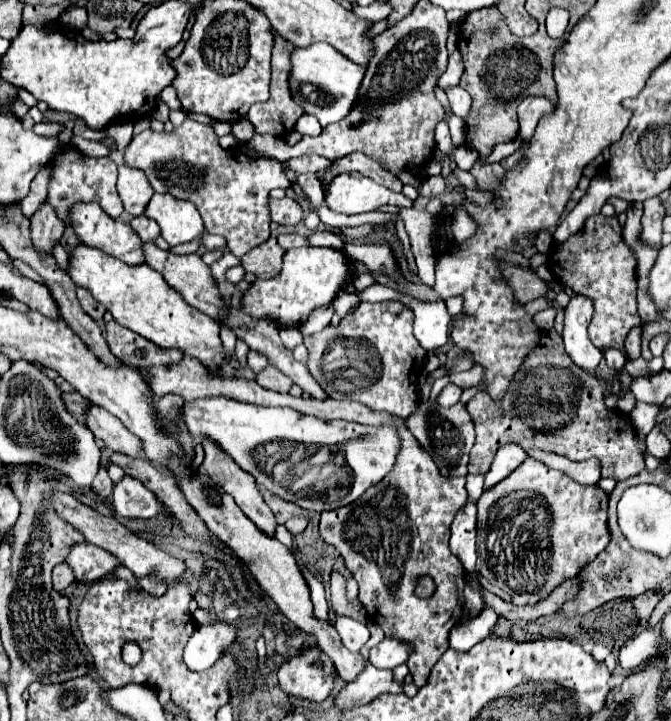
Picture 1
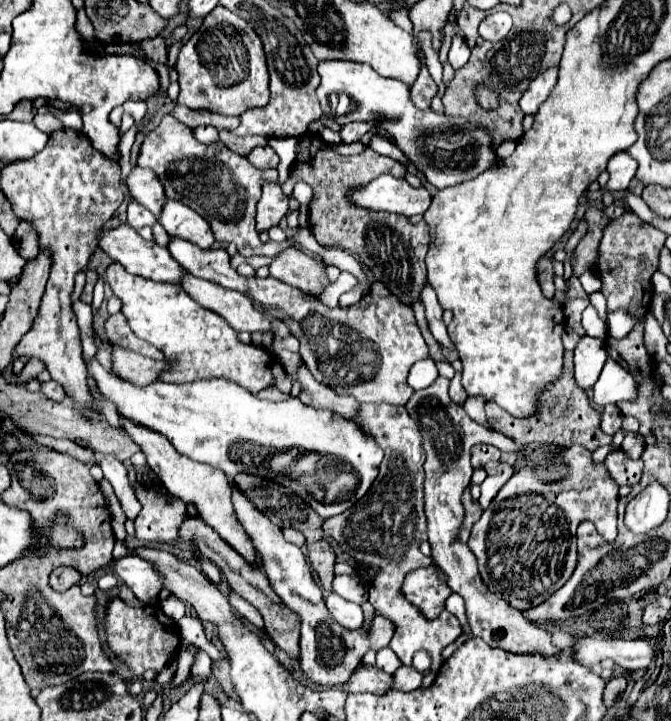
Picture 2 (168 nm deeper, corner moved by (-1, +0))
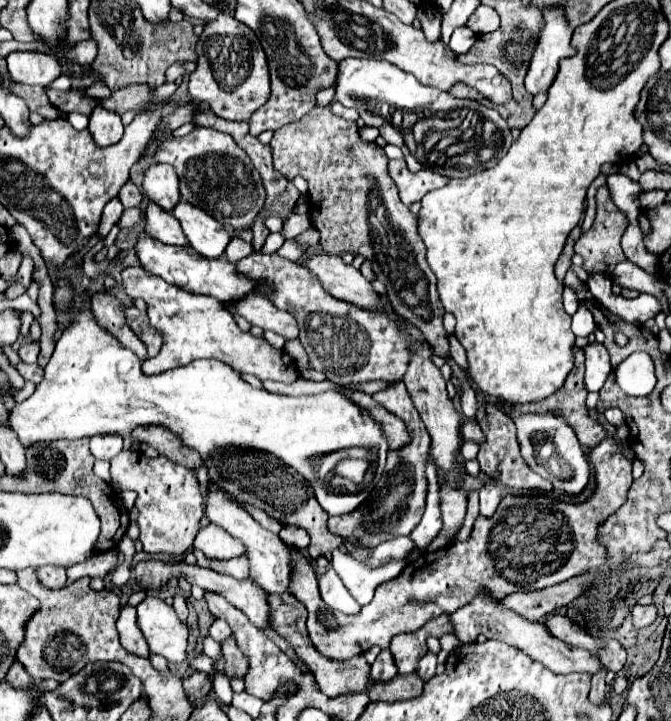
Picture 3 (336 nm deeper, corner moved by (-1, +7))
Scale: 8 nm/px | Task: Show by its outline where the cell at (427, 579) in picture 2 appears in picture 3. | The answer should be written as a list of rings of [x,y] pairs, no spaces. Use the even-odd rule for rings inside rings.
[[[603,439],[597,447],[591,449],[591,463],[595,465],[595,481],[597,487],[593,495],[585,503],[563,503],[553,501],[547,495],[539,497],[513,497],[507,495],[501,499],[495,515],[491,519],[477,517],[473,523],[471,537],[463,543],[453,543],[449,547],[443,547],[441,551],[429,551],[415,559],[415,563],[409,563],[401,577],[381,583],[375,589],[375,597],[371,603],[361,607],[357,615],[345,615],[339,611],[333,611],[325,607],[319,591],[317,591],[317,577],[313,571],[313,565],[301,555],[301,551],[291,549],[293,553],[293,577],[291,577],[291,593],[307,607],[307,631],[311,635],[313,645],[317,651],[329,659],[351,659],[355,655],[361,655],[369,651],[373,645],[379,645],[381,649],[387,649],[391,639],[399,633],[411,633],[421,629],[427,619],[435,619],[439,615],[451,615],[465,603],[469,603],[475,595],[489,595],[491,599],[503,599],[517,591],[531,591],[531,589],[545,589],[557,583],[563,583],[567,579],[573,579],[577,575],[585,575],[601,565],[607,563],[607,549],[603,543],[597,541],[601,523],[613,515],[625,501],[627,491],[633,483],[631,477],[631,463],[623,459],[625,445],[617,445],[613,439]]]

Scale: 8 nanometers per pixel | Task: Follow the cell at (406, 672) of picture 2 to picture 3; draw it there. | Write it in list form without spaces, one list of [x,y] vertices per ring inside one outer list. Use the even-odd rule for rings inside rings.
[[[427,653],[427,655],[419,661],[417,675],[419,675],[423,681],[429,681],[429,679],[435,675],[435,667],[437,667],[437,655]]]

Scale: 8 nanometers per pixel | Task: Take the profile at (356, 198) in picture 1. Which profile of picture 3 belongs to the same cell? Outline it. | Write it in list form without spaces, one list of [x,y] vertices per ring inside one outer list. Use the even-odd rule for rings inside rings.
[[[391,159],[389,161],[389,175],[397,183],[399,197],[405,205],[421,201],[423,195],[427,195],[429,191],[445,187],[445,183],[449,183],[449,177],[445,177],[433,169],[411,173],[403,159]]]

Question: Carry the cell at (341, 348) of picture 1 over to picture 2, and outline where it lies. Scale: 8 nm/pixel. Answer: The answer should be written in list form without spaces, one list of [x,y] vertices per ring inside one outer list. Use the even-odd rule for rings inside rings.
[[[171,238],[171,256],[193,276],[217,282],[225,288],[239,290],[259,300],[275,318],[285,320],[291,334],[301,342],[299,354],[317,382],[329,386],[337,394],[349,394],[357,402],[385,402],[405,406],[413,396],[413,388],[407,384],[409,368],[429,356],[427,344],[421,336],[413,310],[405,306],[395,294],[389,294],[387,286],[373,282],[371,292],[357,304],[347,308],[327,308],[315,298],[303,296],[297,288],[277,278],[243,278],[231,266],[227,250],[213,248],[201,250],[181,238]]]

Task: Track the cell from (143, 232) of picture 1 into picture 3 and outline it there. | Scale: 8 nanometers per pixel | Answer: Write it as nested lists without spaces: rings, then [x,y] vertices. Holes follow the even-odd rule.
[[[127,181],[123,187],[121,187],[121,191],[119,191],[119,201],[123,203],[123,207],[137,207],[139,203],[141,203],[141,193],[139,193],[139,189],[135,187],[135,183],[133,181]]]

